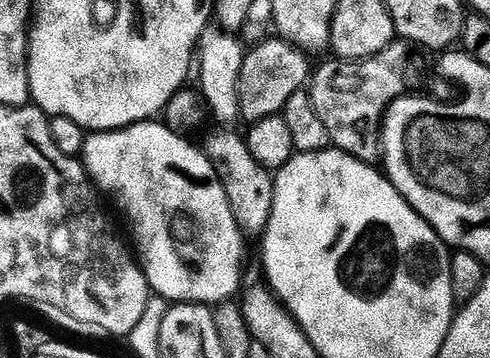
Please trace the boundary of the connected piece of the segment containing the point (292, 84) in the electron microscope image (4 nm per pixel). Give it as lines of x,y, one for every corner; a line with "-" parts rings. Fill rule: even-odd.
283,39
264,41
261,45
249,48
244,55
238,95
240,96
240,116
245,122
255,123
283,114
286,99
301,92
310,81
309,54
297,49
291,42

